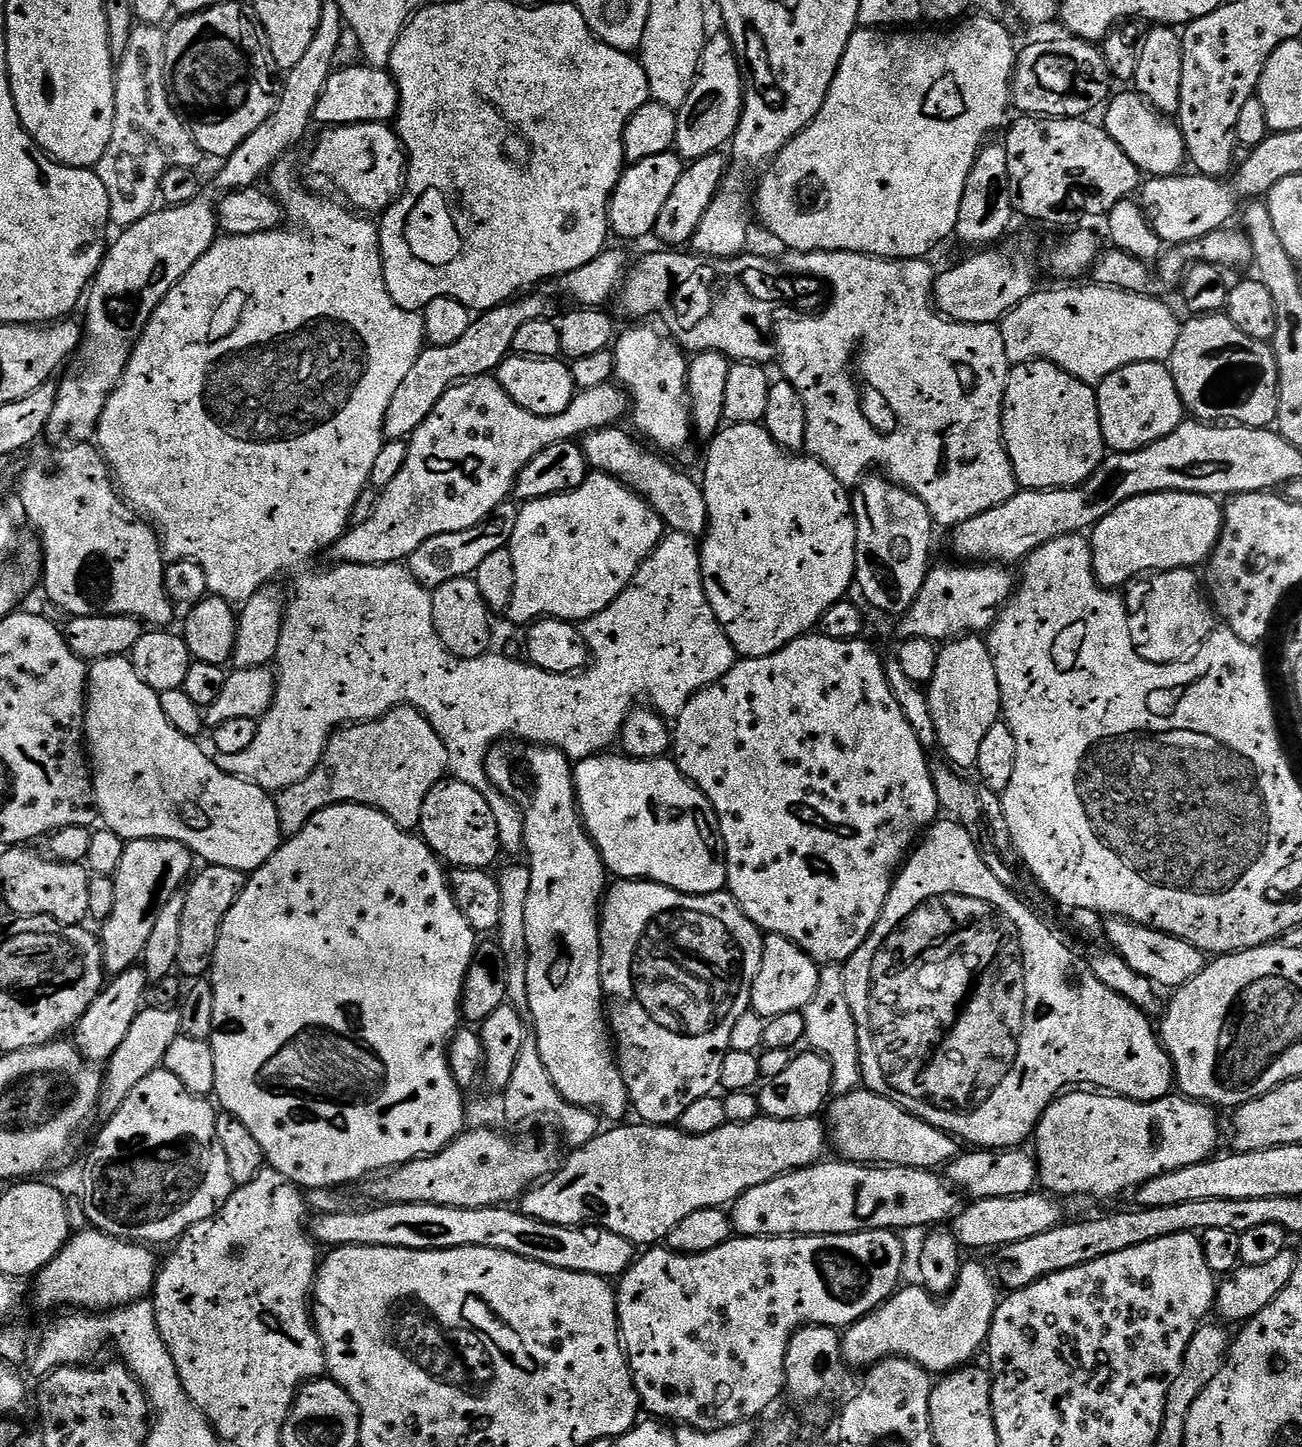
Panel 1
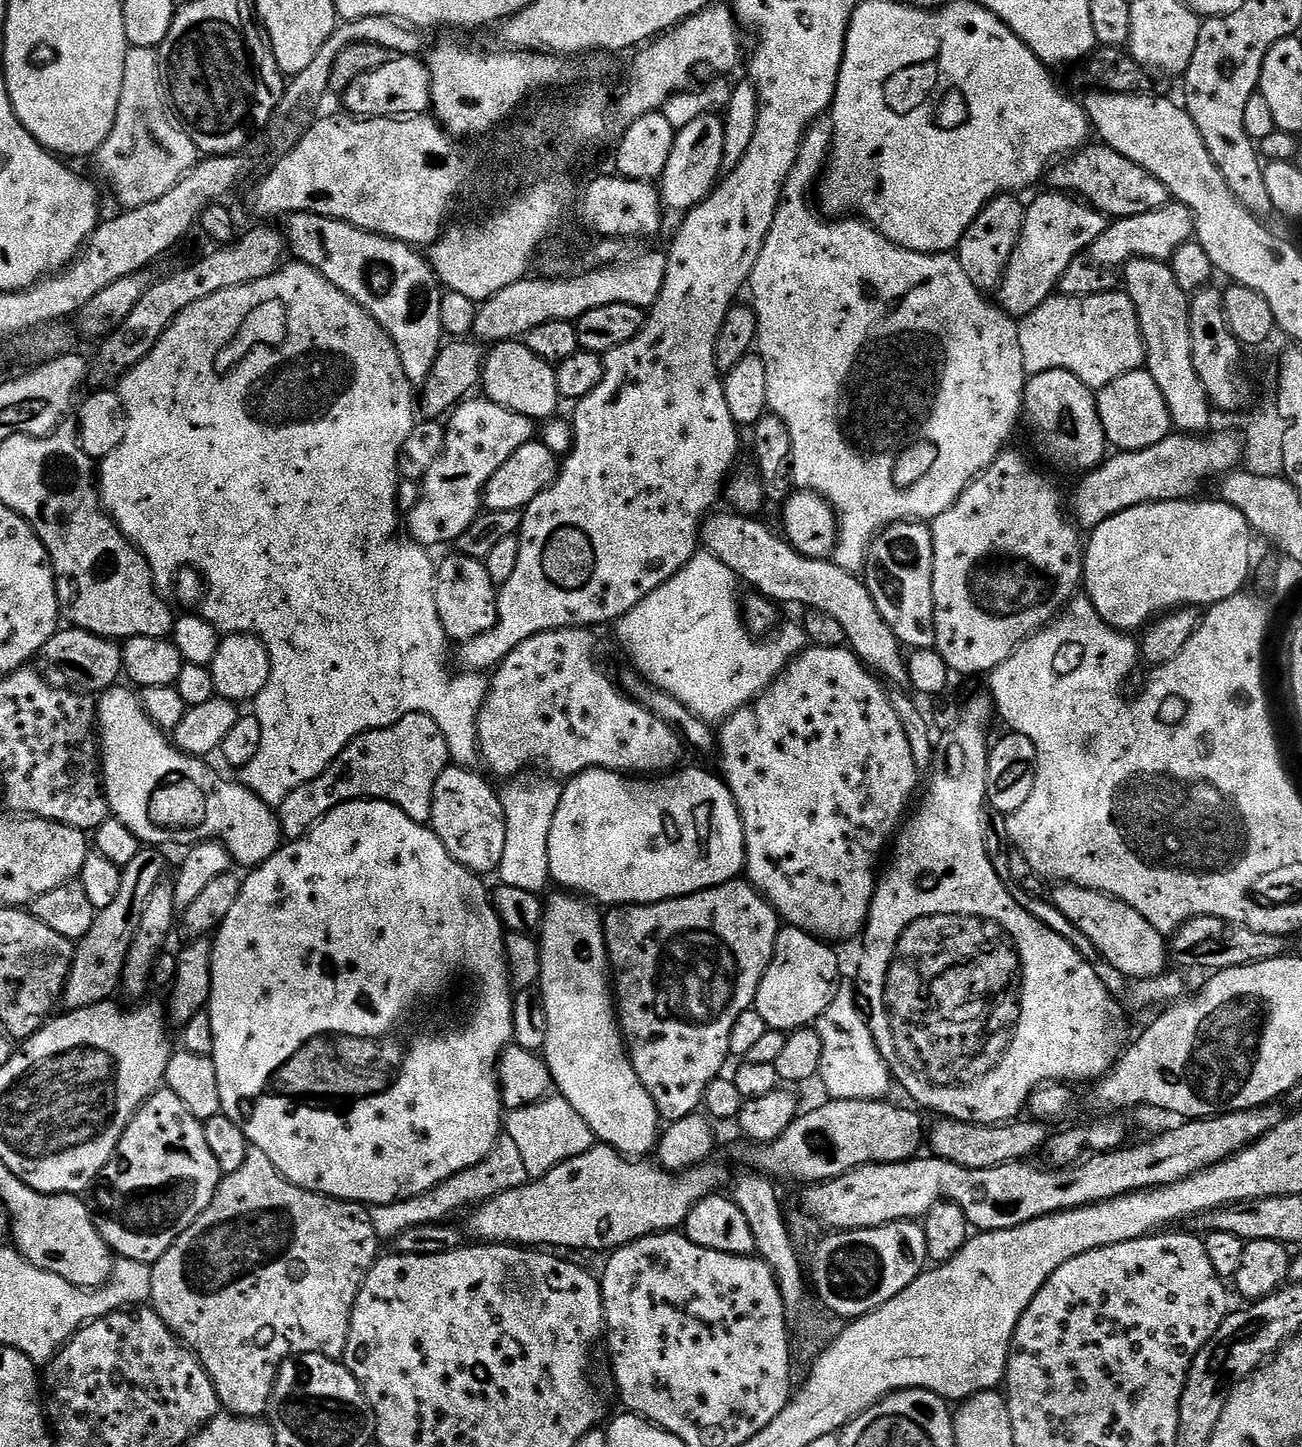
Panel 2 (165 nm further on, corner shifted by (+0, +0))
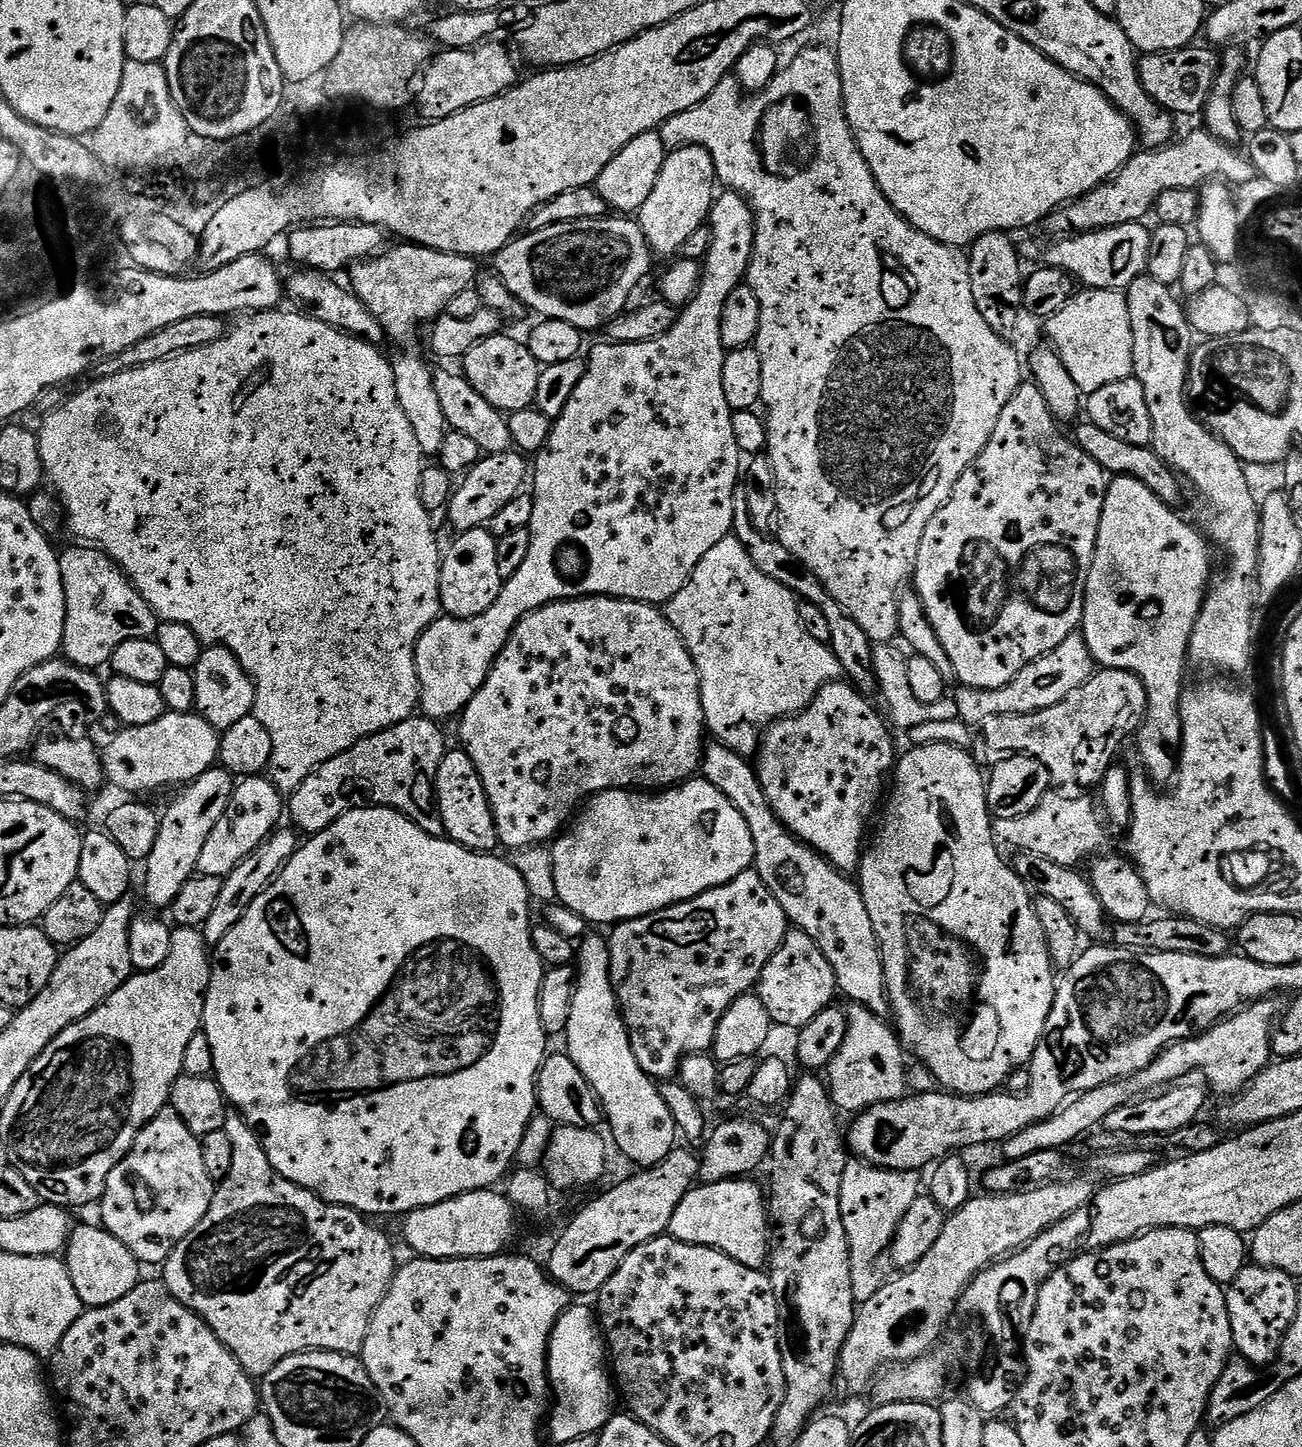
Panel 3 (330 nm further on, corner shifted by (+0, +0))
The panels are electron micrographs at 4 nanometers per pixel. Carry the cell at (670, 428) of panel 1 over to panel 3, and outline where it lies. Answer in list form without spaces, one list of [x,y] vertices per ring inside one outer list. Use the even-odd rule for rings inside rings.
[[[724,190],[713,199],[712,212],[708,215],[706,224],[711,228],[712,241],[702,259],[700,285],[692,301],[679,309],[674,326],[670,326],[666,334],[658,338],[650,338],[646,342],[596,344],[592,348],[592,353],[586,356],[582,382],[578,382],[574,394],[570,394],[570,402],[566,402],[566,410],[562,410],[562,414],[555,417],[552,433],[546,446],[534,456],[534,471],[530,476],[530,495],[534,502],[534,514],[527,526],[530,534],[530,551],[526,554],[526,562],[522,562],[522,566],[518,569],[518,574],[504,581],[504,588],[498,594],[498,598],[494,598],[494,606],[490,606],[486,614],[478,614],[474,618],[465,620],[459,620],[447,614],[441,615],[418,638],[416,643],[416,673],[420,683],[418,708],[428,719],[445,722],[444,720],[450,719],[451,716],[456,718],[463,713],[464,708],[474,698],[474,694],[478,694],[478,690],[486,682],[492,663],[498,658],[498,654],[502,654],[518,622],[534,610],[559,600],[577,600],[583,596],[613,596],[619,600],[637,600],[643,604],[657,606],[667,605],[668,600],[674,598],[674,594],[678,594],[682,586],[686,586],[690,574],[696,569],[698,562],[706,558],[706,553],[713,546],[718,546],[718,542],[722,542],[722,538],[726,538],[732,532],[734,494],[740,482],[742,453],[734,438],[731,422],[733,410],[726,402],[726,393],[722,391],[722,366],[726,355],[726,349],[722,346],[722,310],[726,307],[726,298],[730,298],[730,290],[745,283],[756,241],[756,216],[752,212],[749,201],[737,192]]]

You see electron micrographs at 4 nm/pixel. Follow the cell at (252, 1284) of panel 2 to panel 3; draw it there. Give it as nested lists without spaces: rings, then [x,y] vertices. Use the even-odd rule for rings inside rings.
[[[229,1111],[223,1131],[226,1138],[230,1138],[230,1147],[234,1149],[234,1162],[230,1166],[230,1174],[226,1174],[226,1178],[215,1185],[210,1210],[206,1210],[202,1222],[198,1222],[198,1226],[194,1226],[194,1230],[190,1230],[190,1234],[186,1234],[186,1238],[182,1238],[178,1246],[174,1246],[174,1250],[162,1265],[162,1279],[170,1294],[174,1294],[174,1298],[178,1298],[182,1306],[204,1319],[206,1326],[210,1326],[210,1330],[218,1334],[222,1346],[226,1346],[226,1350],[234,1354],[234,1358],[253,1378],[264,1377],[270,1370],[274,1370],[274,1366],[278,1366],[278,1362],[299,1352],[341,1352],[347,1356],[360,1356],[364,1351],[364,1339],[370,1326],[370,1318],[382,1302],[398,1267],[398,1260],[392,1257],[392,1244],[388,1241],[387,1234],[379,1232],[372,1225],[375,1223],[369,1222],[353,1208],[328,1204],[316,1193],[282,1178],[282,1174],[278,1174],[274,1166],[270,1166],[270,1158],[266,1158],[266,1150],[260,1144],[256,1131],[244,1121],[239,1112]]]

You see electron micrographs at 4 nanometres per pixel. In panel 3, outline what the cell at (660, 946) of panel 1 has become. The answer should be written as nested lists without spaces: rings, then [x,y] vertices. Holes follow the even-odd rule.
[[[749,870],[738,874],[738,878],[734,878],[730,883],[723,884],[717,888],[712,888],[708,892],[704,892],[701,896],[695,896],[692,900],[683,900],[681,904],[672,904],[669,908],[663,908],[657,912],[651,912],[648,916],[639,916],[633,920],[621,920],[619,924],[615,925],[611,929],[612,936],[607,937],[608,949],[610,950],[610,966],[612,967],[612,985],[616,991],[616,1000],[620,1003],[620,1014],[624,1018],[624,1024],[628,1028],[628,1037],[630,1038],[630,1046],[634,1050],[634,1058],[638,1058],[638,1066],[642,1066],[642,1070],[648,1076],[651,1076],[653,1080],[657,1082],[668,1082],[673,1079],[679,1073],[680,1064],[686,1059],[690,1054],[698,1054],[699,1052],[707,1053],[711,1049],[712,1043],[714,1042],[714,1034],[718,1030],[718,1022],[722,1022],[722,1014],[726,1014],[726,1010],[731,1006],[731,1004],[738,999],[738,997],[751,993],[753,989],[759,985],[760,975],[762,970],[766,966],[766,962],[770,962],[770,958],[774,958],[774,954],[778,950],[778,946],[782,946],[784,941],[784,935],[790,930],[790,923],[782,910],[782,906],[778,904],[776,898],[773,894],[770,894],[770,890],[766,888],[766,883],[762,882],[762,878],[754,870]]]

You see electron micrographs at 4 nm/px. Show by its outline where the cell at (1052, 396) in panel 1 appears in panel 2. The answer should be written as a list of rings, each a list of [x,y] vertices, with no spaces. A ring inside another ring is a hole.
[[[1046,370],[1037,376],[1028,376],[1024,386],[1024,406],[1022,420],[1032,431],[1032,440],[1036,448],[1056,468],[1064,472],[1080,472],[1087,474],[1099,464],[1104,463],[1110,452],[1110,445],[1106,434],[1102,430],[1102,422],[1098,418],[1096,409],[1097,393],[1082,383],[1074,374],[1066,370]]]

